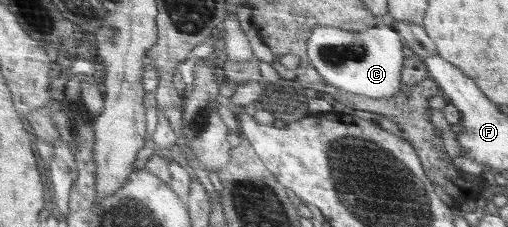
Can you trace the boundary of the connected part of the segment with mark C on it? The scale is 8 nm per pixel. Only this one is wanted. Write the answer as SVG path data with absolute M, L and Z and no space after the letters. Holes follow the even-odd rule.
M381 23L367 30L367 46L362 42L360 33L363 31L352 32L337 27L317 26L317 31L312 30L307 41L307 56L312 68L320 72L328 85L337 89L373 98L395 96L402 86L402 65L405 58L399 33L393 26ZM354 34L361 41L356 40ZM370 41L373 41L375 47L370 47Z

